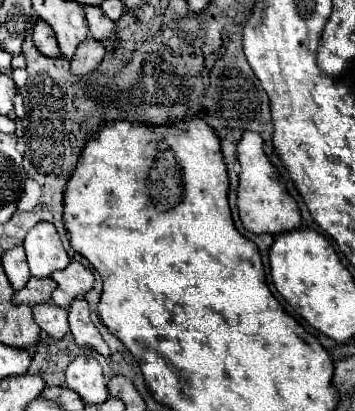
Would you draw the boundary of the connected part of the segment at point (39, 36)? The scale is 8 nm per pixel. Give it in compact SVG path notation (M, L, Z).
M42 19L36 21L32 39L34 39L34 45L38 47L38 51L46 53L46 57L60 57L60 49L56 43L54 29L50 25L46 25L46 21L42 21Z

